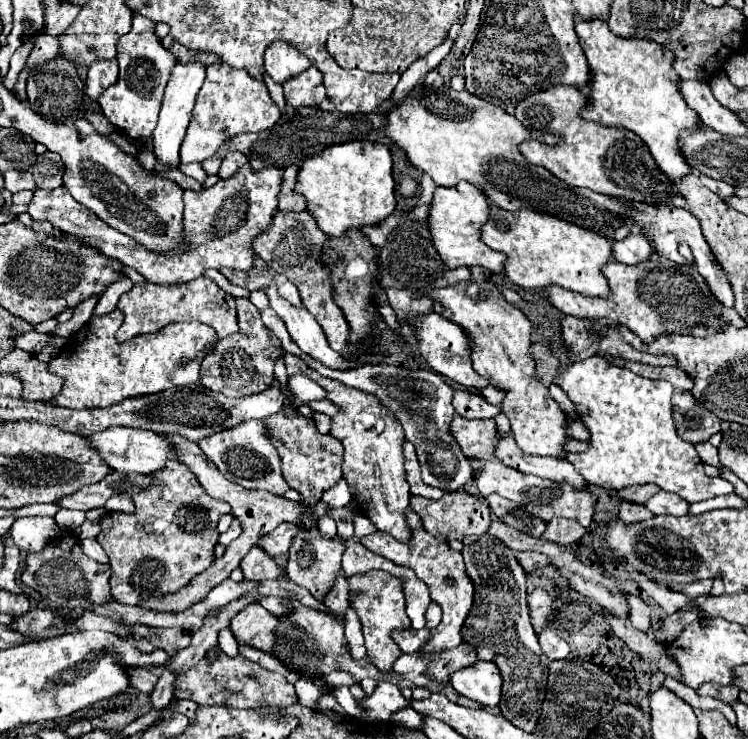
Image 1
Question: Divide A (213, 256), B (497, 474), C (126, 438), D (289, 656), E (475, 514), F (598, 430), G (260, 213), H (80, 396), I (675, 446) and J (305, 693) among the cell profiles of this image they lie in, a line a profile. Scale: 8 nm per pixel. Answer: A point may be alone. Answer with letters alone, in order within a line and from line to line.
A G
B
C
D
E
F I
H
J

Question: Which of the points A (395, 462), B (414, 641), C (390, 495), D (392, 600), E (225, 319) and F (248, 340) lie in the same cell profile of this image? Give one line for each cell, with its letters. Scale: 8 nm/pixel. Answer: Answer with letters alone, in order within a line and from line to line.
A C
B
D
E
F

